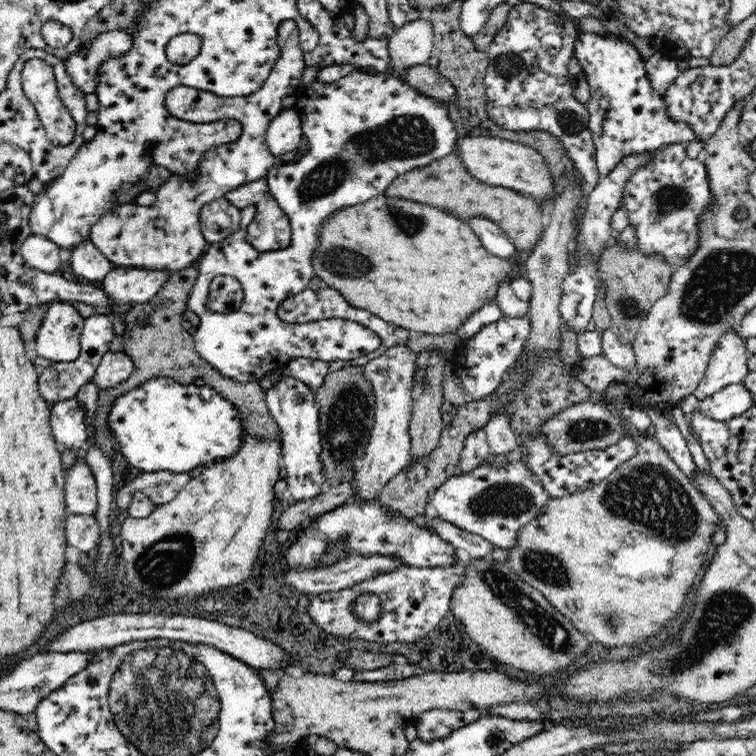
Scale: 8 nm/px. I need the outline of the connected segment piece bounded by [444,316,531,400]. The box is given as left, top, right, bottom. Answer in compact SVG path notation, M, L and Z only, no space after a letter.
M503 316L498 322L484 326L478 334L468 338L460 348L456 345L454 355L445 359L454 369L454 374L460 378L460 384L465 388L468 400L483 399L494 393L503 382L507 372L514 367L516 360L524 352L524 345L531 334L530 317L514 318Z

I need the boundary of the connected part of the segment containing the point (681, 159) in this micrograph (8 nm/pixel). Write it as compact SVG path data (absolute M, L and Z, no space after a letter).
M685 143L663 145L650 151L650 162L630 176L630 180L624 184L620 202L621 207L627 209L630 226L636 230L636 247L647 256L664 258L675 270L684 266L696 250L700 242L700 216L712 206L707 168L698 159L690 159L686 155Z

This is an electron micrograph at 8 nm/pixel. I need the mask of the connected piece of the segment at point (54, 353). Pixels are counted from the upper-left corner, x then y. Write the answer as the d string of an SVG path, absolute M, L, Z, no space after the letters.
M52 302L36 334L36 352L54 363L75 361L84 321L75 303Z

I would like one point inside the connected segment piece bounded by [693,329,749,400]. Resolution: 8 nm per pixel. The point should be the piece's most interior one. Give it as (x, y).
(729, 362)

